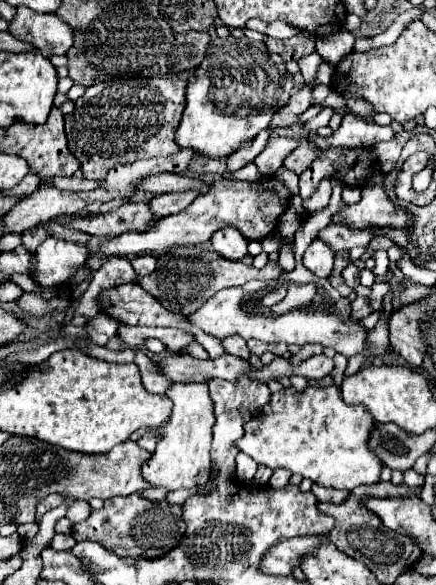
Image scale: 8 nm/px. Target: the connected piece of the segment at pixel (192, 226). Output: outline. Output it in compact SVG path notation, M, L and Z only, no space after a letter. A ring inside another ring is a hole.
M262 177L258 181L226 181L218 179L214 187L210 187L208 193L198 195L190 207L176 215L168 215L160 219L150 231L146 233L130 233L130 235L118 235L118 239L108 239L104 245L100 245L100 251L108 257L128 257L128 255L140 255L140 253L166 253L174 247L194 247L200 243L210 241L210 237L226 225L238 227L246 239L262 239L268 233L276 231L278 217L286 211L290 201L288 187L278 177Z

